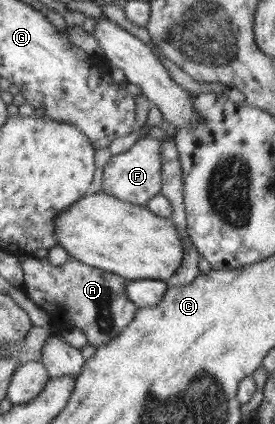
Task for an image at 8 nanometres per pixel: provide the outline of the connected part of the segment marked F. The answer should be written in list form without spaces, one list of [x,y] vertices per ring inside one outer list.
[[[147,135],[137,140],[129,151],[112,155],[109,163],[104,165],[101,192],[121,201],[145,206],[147,201],[161,191],[161,150],[161,142]]]

